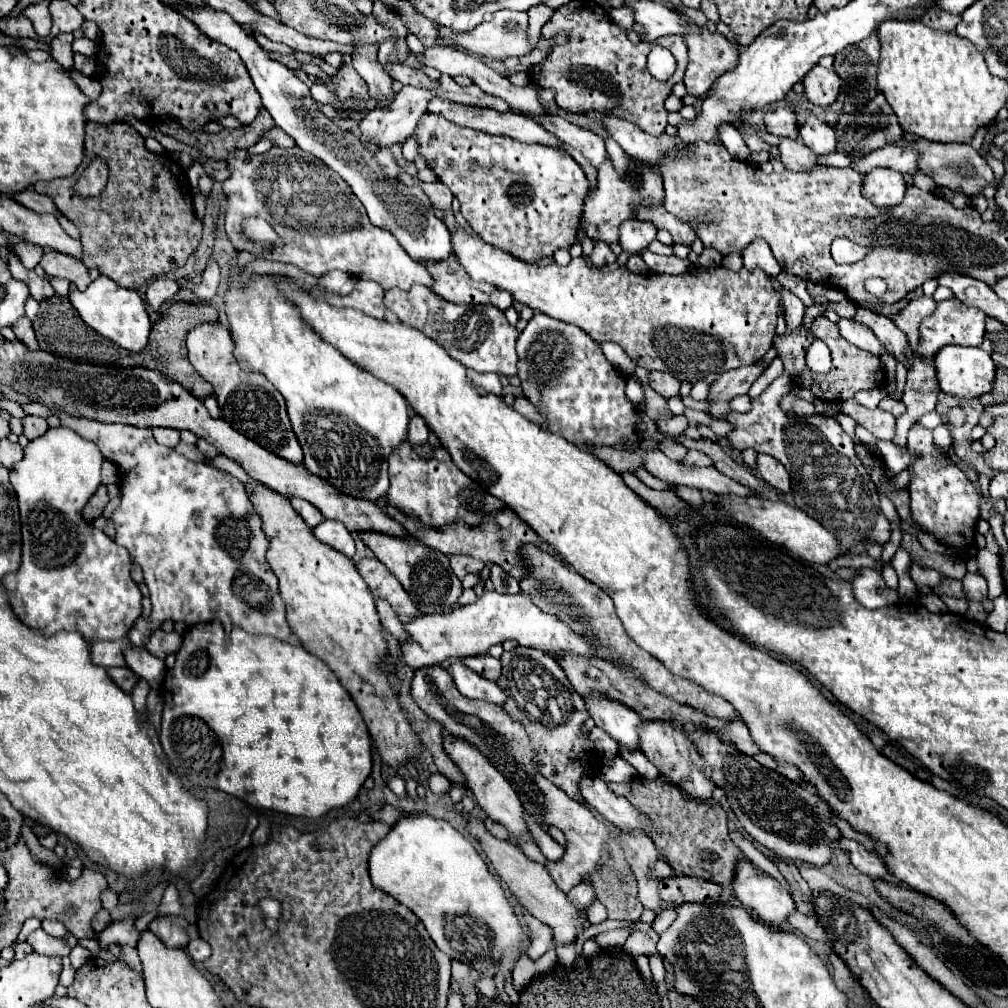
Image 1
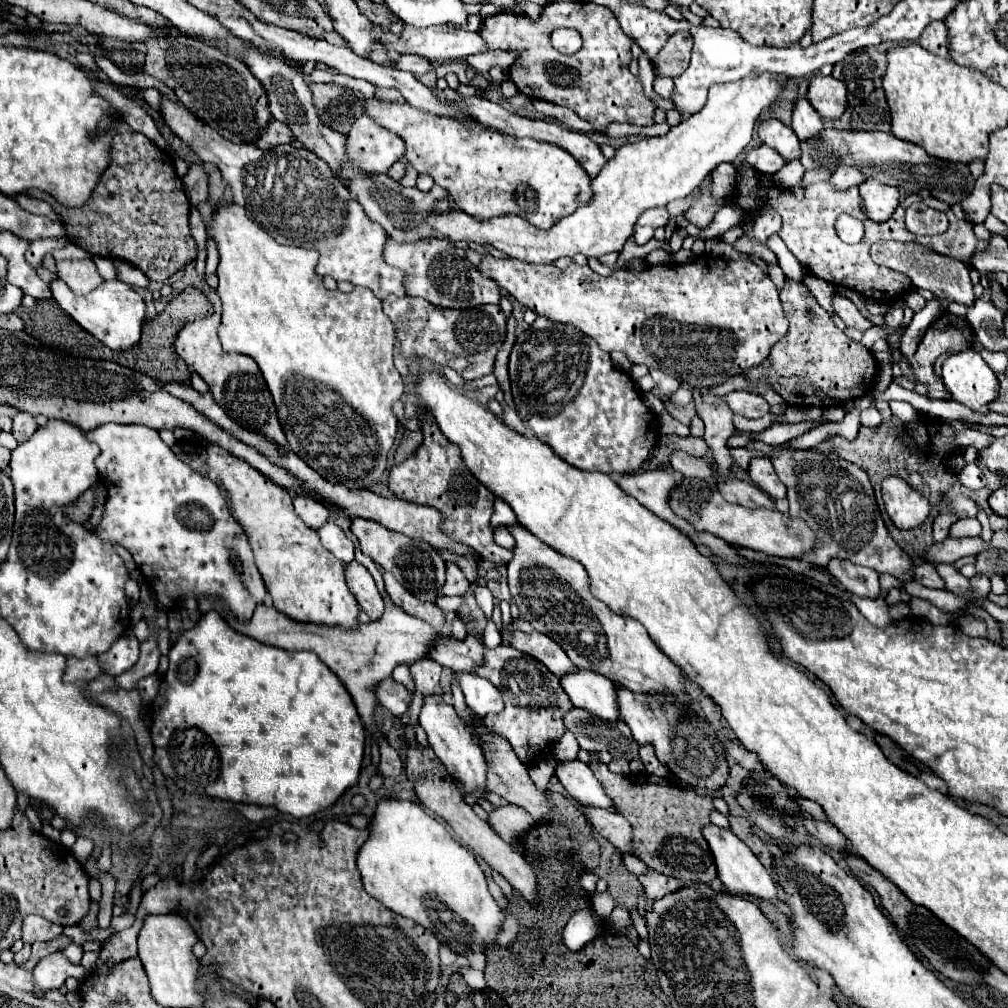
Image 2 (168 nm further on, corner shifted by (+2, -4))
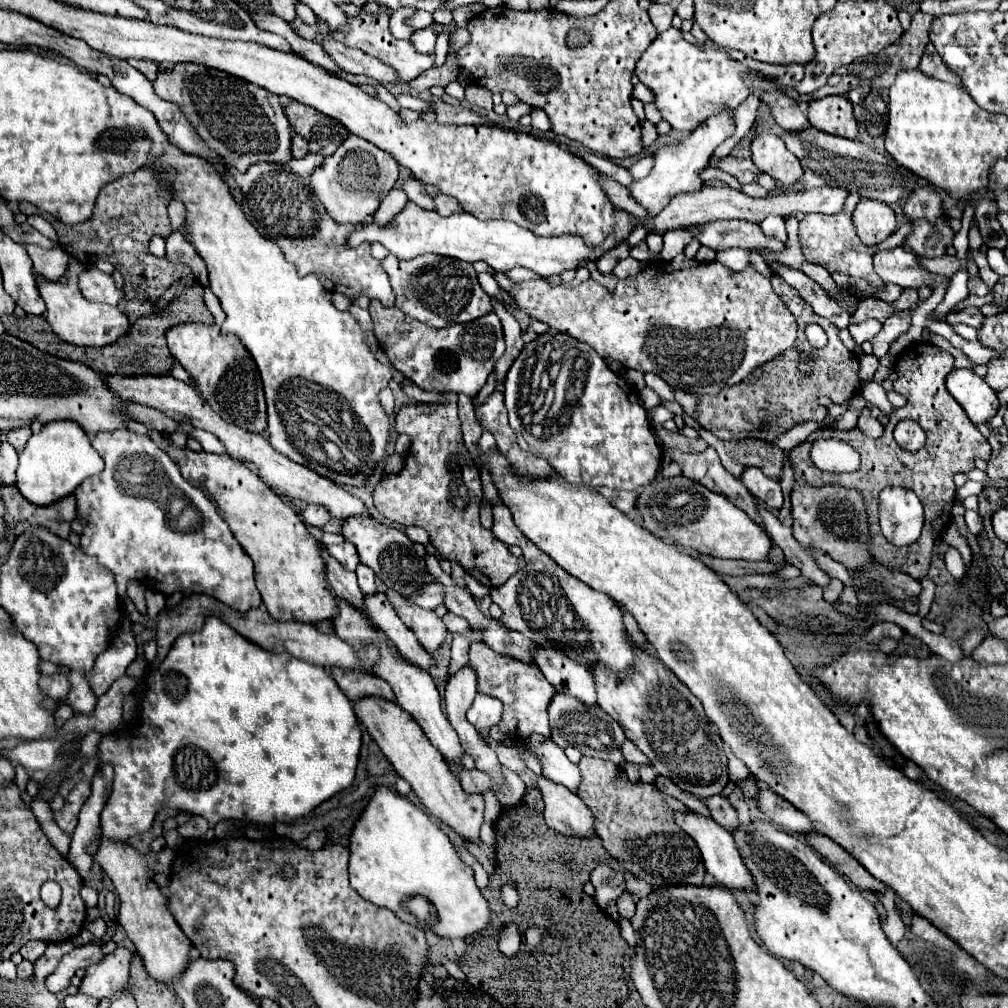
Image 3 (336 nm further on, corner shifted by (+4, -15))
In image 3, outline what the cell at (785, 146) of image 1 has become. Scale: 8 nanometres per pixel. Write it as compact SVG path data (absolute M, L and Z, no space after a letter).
M724 157L724 159L710 159L708 161L708 167L716 167L732 177L736 177L740 183L752 183L756 181L756 173L758 173L758 167L750 161L750 159L736 159L736 157Z

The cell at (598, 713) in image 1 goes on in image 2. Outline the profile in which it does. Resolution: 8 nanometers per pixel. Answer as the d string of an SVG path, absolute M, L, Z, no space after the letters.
M576 670L560 678L564 692L576 708L588 710L604 722L622 722L616 702L616 684L606 676L590 670Z

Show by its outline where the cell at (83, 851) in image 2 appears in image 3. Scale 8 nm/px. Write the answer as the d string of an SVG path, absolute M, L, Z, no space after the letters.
M102 839L100 851L96 855L96 861L100 861L105 875L112 879L120 895L118 921L122 929L136 945L136 951L142 955L146 971L162 983L172 983L172 979L176 979L184 971L188 963L188 951L192 947L190 939L178 927L176 919L168 909L168 897L164 897L162 891L158 891L158 885L152 879L152 875L156 873L168 873L172 859L174 851L170 847L164 847L160 853L142 855L132 845L114 839Z

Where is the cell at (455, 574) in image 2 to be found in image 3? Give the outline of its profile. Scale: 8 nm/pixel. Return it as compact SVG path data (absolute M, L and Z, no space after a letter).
M428 583L426 587L422 587L418 593L414 593L412 597L408 597L412 603L420 605L420 607L428 607L434 609L436 605L444 603L444 589L438 583Z

